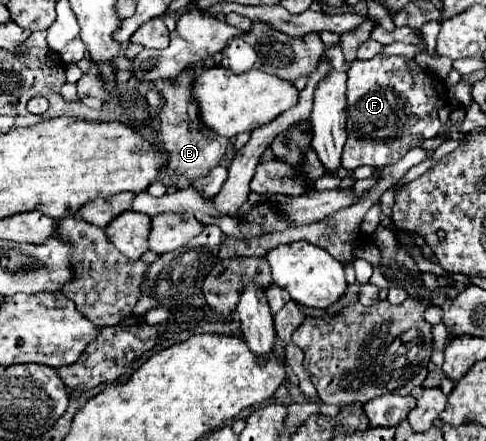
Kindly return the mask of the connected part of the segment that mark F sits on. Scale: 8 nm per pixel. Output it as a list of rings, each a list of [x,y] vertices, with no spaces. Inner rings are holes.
[[[377,55],[369,61],[357,59],[347,75],[347,143],[341,157],[345,169],[397,163],[409,149],[439,135],[437,111],[445,105],[445,83],[437,75],[429,77],[411,57]]]

